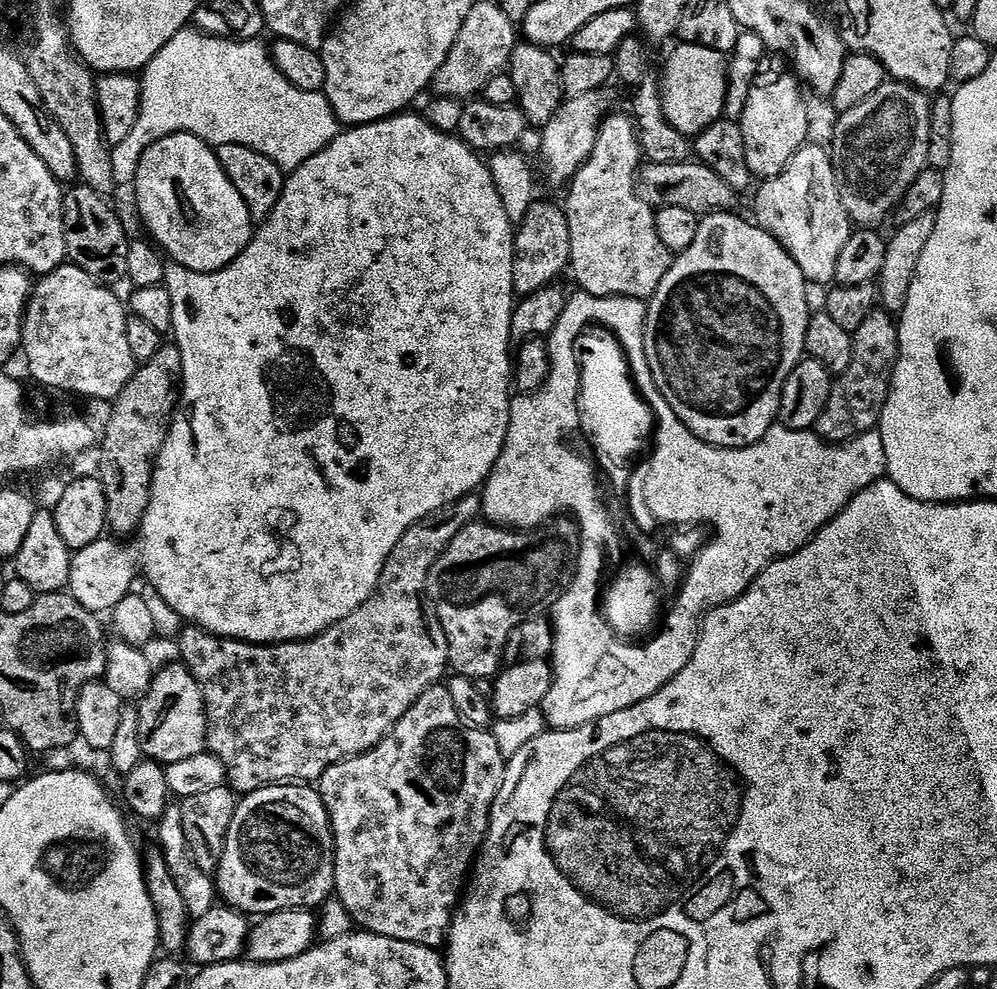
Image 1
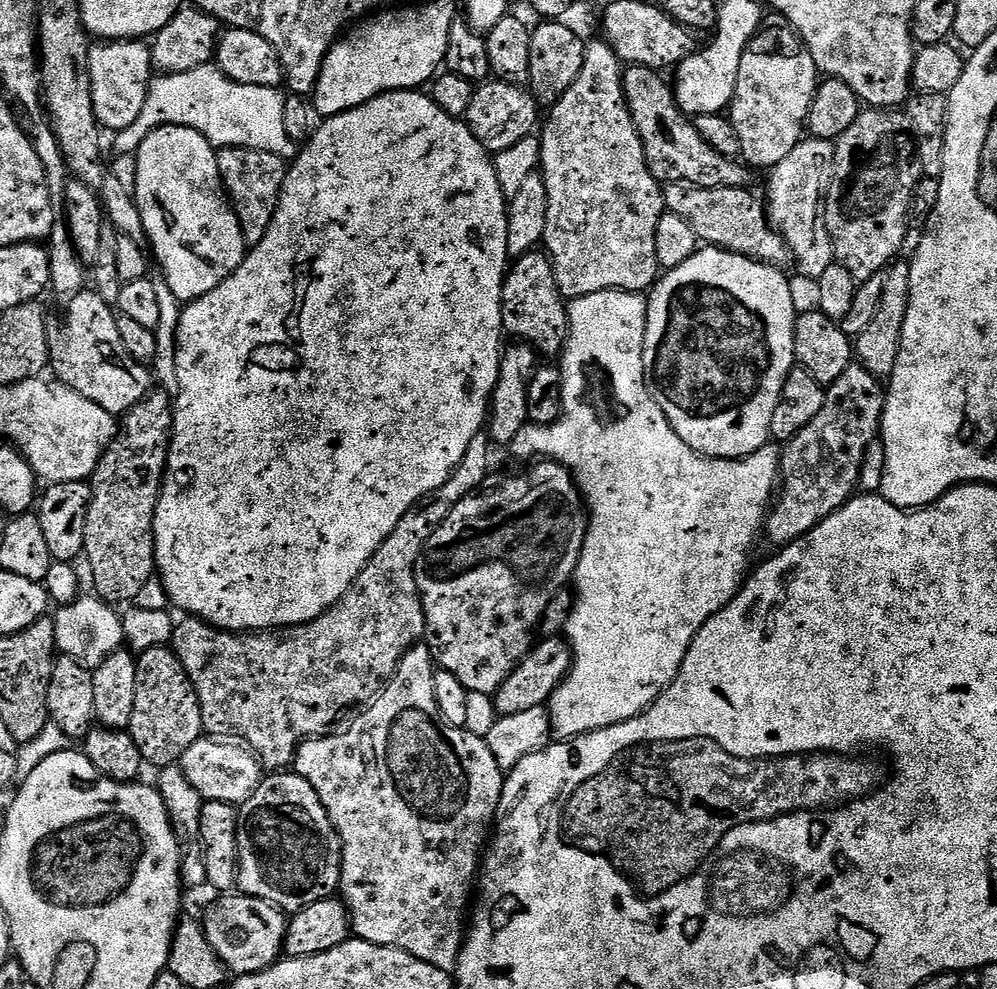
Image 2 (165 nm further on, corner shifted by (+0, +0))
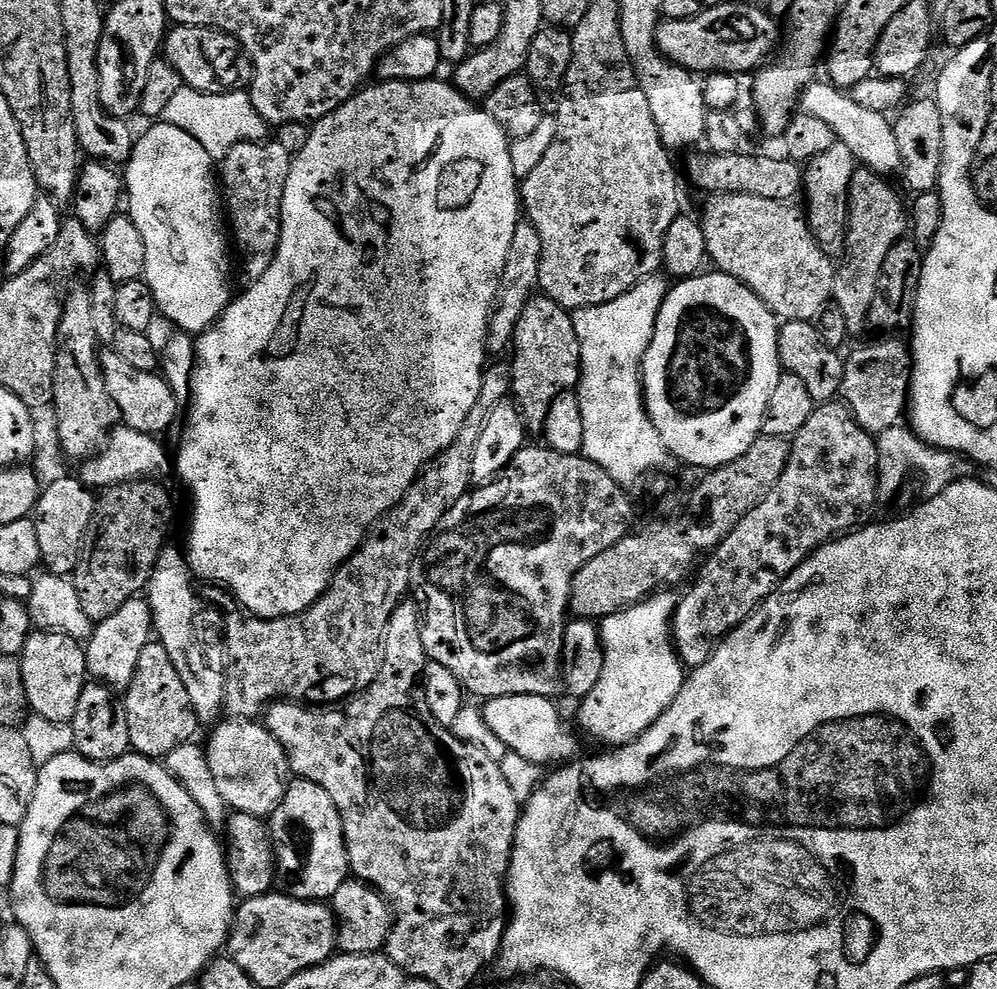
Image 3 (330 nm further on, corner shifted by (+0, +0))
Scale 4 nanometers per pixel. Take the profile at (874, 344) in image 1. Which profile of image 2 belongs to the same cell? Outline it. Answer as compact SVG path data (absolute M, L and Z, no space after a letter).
M859 362L842 370L842 378L827 385L822 410L818 410L818 415L810 421L810 426L798 430L798 434L783 445L780 454L778 499L766 517L766 540L768 536L769 542L776 544L775 546L793 544L795 540L800 540L810 530L814 530L818 522L830 518L830 514L837 512L857 495L866 450L877 443L880 435L885 399L885 385Z

